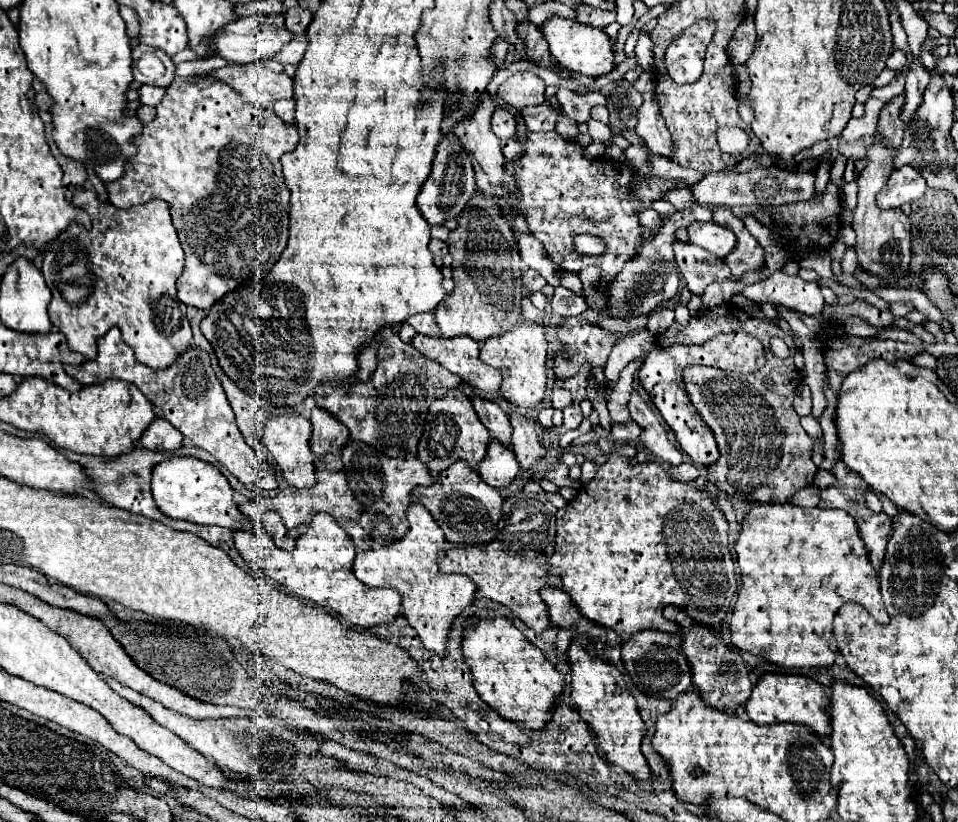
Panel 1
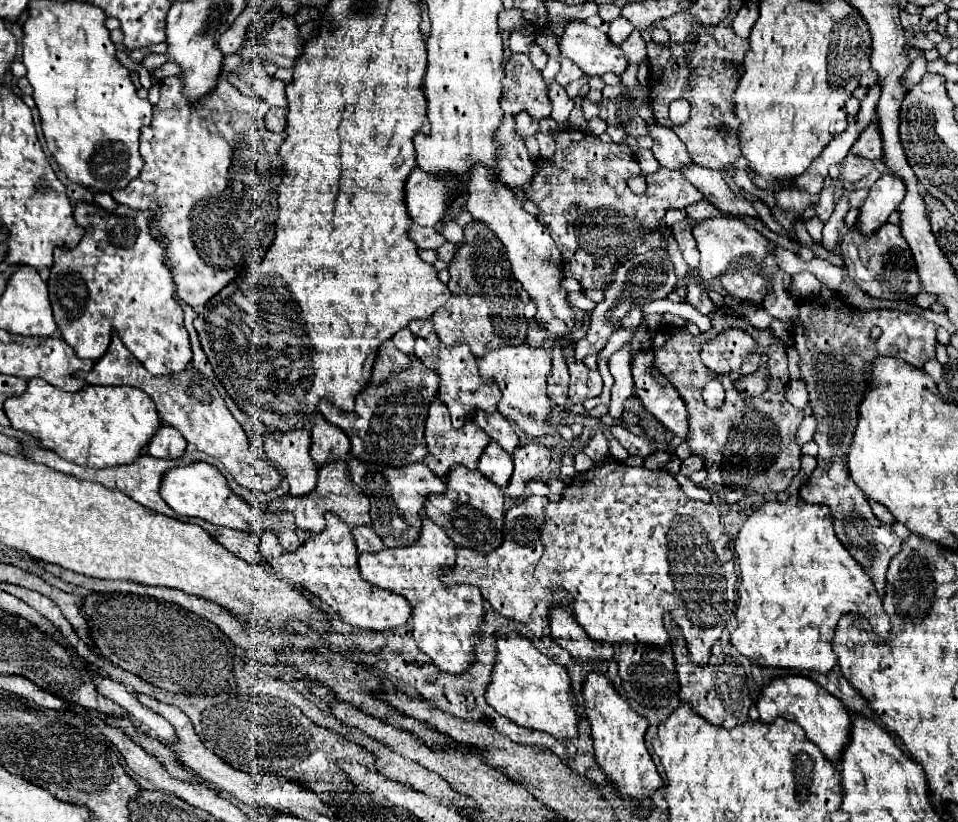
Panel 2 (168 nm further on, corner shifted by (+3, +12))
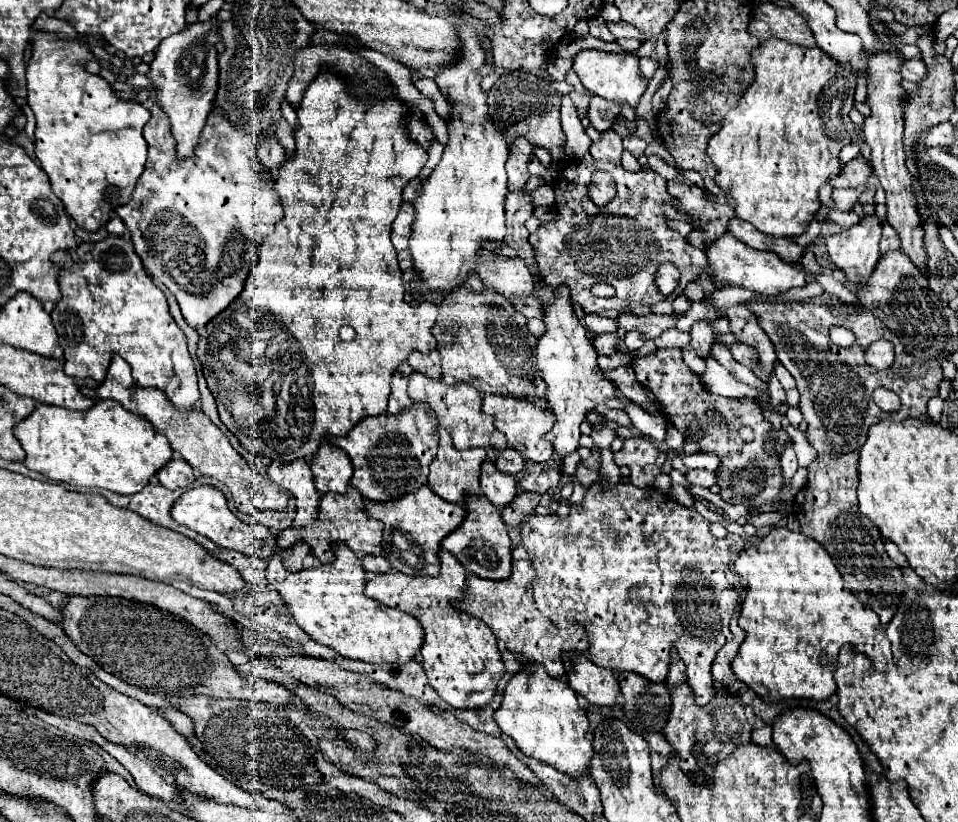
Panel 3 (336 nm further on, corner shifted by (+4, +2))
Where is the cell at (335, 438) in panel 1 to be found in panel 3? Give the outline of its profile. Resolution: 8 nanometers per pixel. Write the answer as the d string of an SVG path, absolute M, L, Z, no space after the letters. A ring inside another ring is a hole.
M323 444L317 450L317 454L311 460L311 470L319 494L327 494L327 492L345 494L349 480L353 476L351 460L345 456L343 450L331 444Z

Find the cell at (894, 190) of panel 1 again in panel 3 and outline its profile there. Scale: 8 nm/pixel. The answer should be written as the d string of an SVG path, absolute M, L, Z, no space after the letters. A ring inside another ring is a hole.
M877 204L875 206L875 216L867 216L865 220L861 220L859 224L839 232L839 234L833 234L827 238L827 252L829 252L829 258L831 262L845 272L845 278L847 278L847 284L865 284L867 278L871 276L871 272L875 270L875 264L879 262L879 238L881 238L881 228L883 228L883 218L887 214L887 208L883 204Z

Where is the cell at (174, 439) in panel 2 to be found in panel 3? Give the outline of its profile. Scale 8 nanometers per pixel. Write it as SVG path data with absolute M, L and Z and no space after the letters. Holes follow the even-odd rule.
M173 458L169 464L161 468L157 480L169 490L177 490L177 488L189 488L195 478L193 478L193 468L185 460Z

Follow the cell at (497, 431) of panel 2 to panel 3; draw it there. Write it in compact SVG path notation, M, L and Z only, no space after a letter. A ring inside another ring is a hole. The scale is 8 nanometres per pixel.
M505 448L503 450L497 450L497 462L495 462L495 468L499 468L499 472L511 472L513 476L523 472L525 468L525 460L519 456L519 452L513 452L513 448Z

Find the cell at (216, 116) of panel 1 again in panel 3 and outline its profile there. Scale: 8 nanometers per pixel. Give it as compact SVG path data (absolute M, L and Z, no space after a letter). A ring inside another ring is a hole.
M151 104L149 112L151 118L143 128L149 144L147 166L137 180L131 200L119 206L115 212L131 232L135 252L139 254L147 272L171 290L187 324L199 330L241 294L247 274L257 260L261 242L283 218L283 208L277 192L273 190L271 174L259 166L259 158L255 154L257 140L223 120L219 108L213 108L209 114L203 128L203 142L195 146L193 158L183 162L175 158L175 138L171 136L167 114L157 104Z

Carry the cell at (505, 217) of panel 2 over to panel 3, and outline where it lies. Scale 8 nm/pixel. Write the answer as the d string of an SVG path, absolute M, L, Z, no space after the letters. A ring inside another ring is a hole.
M567 286L559 288L559 294L553 298L551 306L543 306L543 314L547 334L537 340L537 366L547 384L547 410L555 414L555 424L547 432L547 442L553 444L559 458L565 458L569 452L579 448L579 426L585 414L591 408L611 400L615 396L615 388L603 380L597 366L597 350L589 342L587 330L573 312Z

